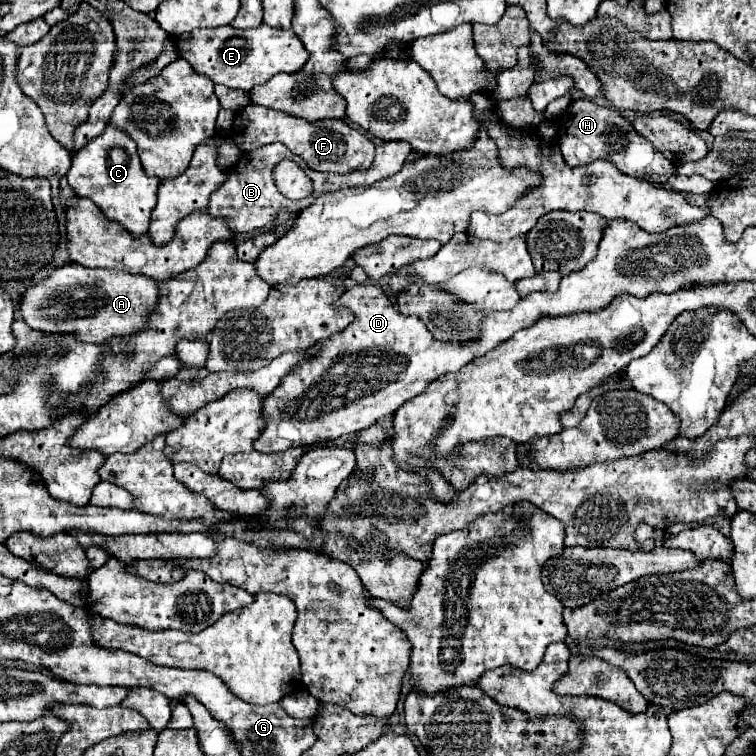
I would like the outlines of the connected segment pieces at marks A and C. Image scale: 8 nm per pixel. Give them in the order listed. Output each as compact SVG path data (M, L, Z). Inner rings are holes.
M77 263L57 267L41 283L19 297L19 311L31 329L73 333L85 343L103 343L111 337L133 335L147 323L147 311L157 305L159 281L115 269L91 269Z
M107 125L107 131L103 131L99 139L91 139L87 147L81 147L73 155L67 179L75 195L89 197L109 219L121 223L133 237L147 233L151 211L157 203L159 181L143 171L137 145L125 131Z

